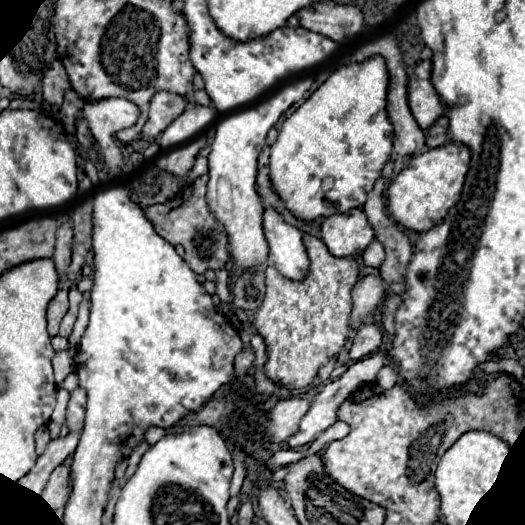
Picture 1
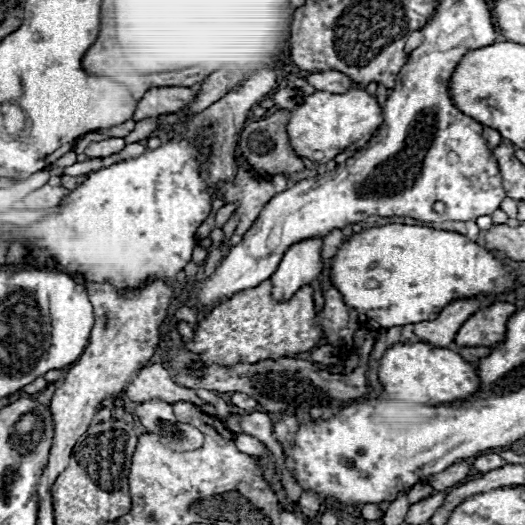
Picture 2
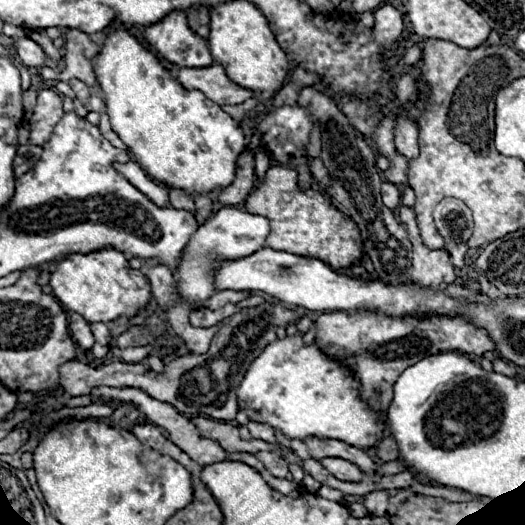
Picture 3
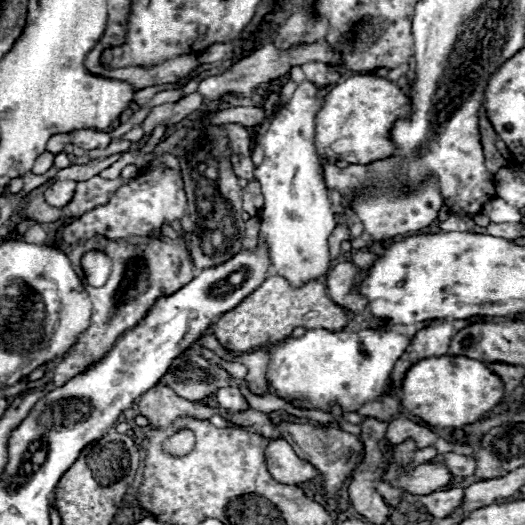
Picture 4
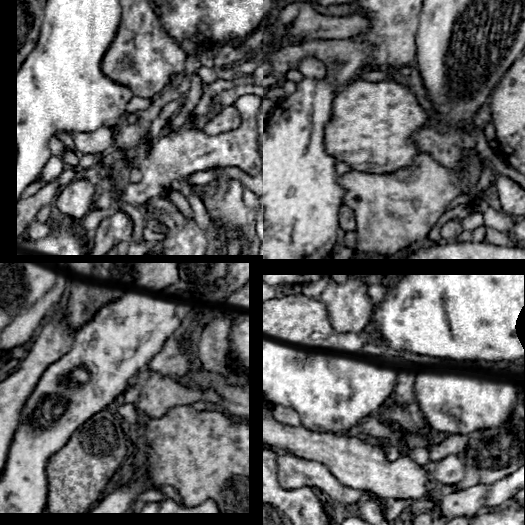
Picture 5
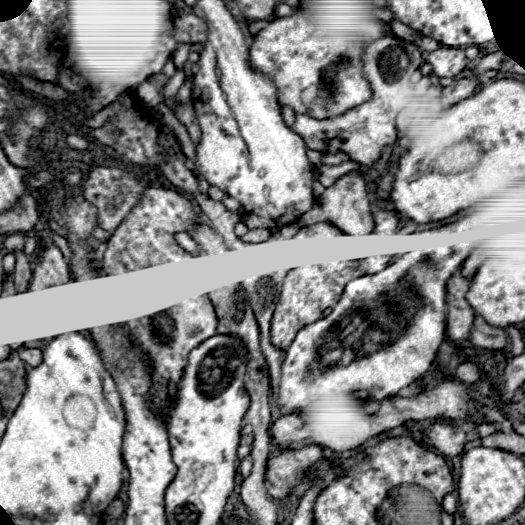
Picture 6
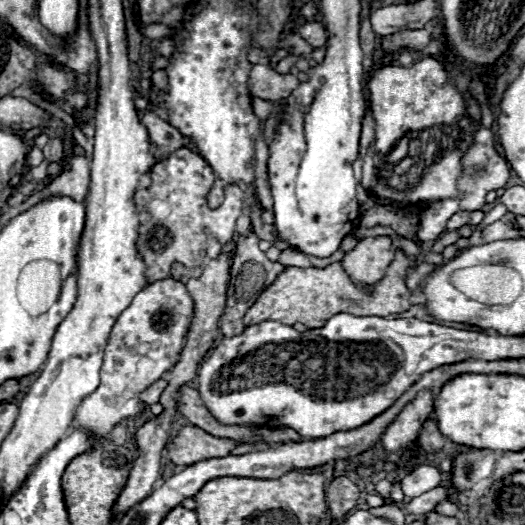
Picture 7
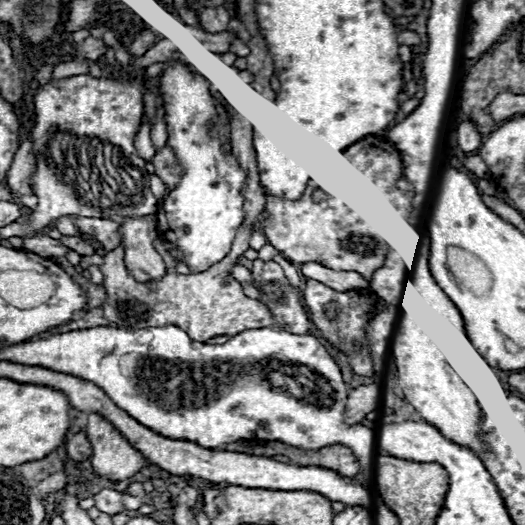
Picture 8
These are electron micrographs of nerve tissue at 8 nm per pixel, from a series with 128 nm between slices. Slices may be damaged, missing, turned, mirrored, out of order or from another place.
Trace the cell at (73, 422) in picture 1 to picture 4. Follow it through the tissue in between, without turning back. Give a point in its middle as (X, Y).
(61, 194)

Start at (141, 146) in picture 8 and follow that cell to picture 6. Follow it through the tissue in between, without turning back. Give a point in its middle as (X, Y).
(361, 133)

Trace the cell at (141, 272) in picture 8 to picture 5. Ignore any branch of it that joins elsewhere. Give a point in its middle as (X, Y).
(349, 309)

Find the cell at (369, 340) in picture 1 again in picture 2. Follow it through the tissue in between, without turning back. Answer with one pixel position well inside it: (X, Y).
(241, 400)

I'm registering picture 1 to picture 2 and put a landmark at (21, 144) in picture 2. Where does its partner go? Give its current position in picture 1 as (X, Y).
(22, 383)

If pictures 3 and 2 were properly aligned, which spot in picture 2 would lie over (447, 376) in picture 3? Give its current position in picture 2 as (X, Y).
(59, 337)

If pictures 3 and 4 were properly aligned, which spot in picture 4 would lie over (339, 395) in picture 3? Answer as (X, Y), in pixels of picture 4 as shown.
(111, 240)

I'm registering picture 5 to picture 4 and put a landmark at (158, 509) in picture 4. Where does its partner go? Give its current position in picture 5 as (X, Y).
(146, 486)

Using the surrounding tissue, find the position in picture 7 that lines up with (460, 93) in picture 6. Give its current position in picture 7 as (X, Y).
(513, 231)

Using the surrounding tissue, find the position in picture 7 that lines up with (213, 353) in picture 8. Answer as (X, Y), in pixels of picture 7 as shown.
(309, 340)

